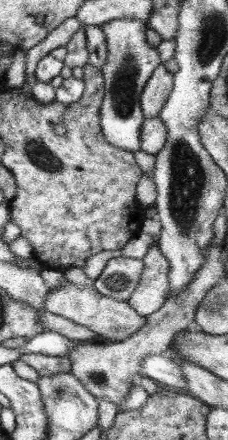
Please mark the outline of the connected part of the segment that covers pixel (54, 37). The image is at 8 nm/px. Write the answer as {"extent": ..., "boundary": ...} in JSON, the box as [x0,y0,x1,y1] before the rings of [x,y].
{"extent":[24,16,82,94],"boundary":[[[75,16],[70,17],[63,21],[63,23],[60,23],[53,31],[50,31],[43,41],[40,41],[35,47],[25,51],[26,72],[24,85],[28,87],[31,94],[37,80],[35,70],[39,60],[45,57],[50,51],[53,51],[53,49],[65,46],[82,26],[82,23]]]}

